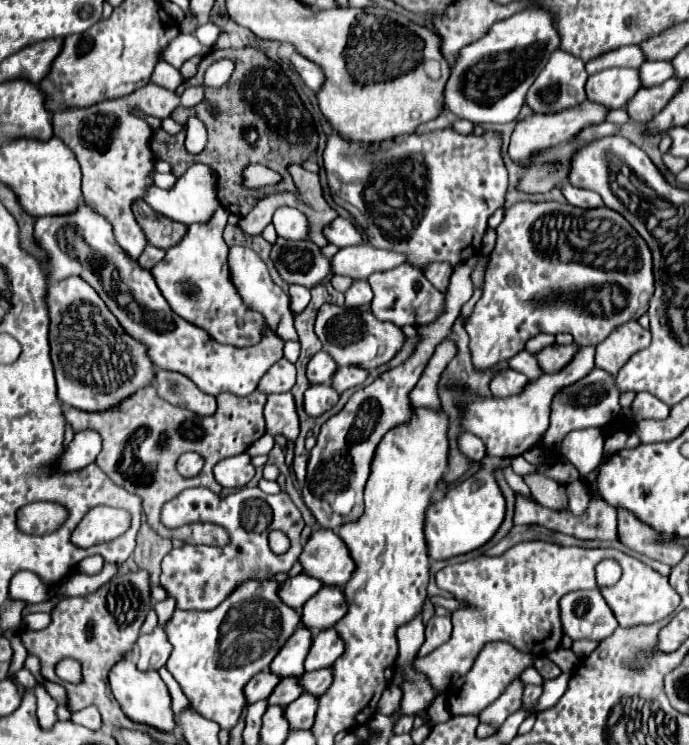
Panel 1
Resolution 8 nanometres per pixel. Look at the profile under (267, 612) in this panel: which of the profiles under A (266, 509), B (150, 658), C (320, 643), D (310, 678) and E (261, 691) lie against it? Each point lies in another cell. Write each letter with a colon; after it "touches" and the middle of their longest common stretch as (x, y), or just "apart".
A: touches (227, 596)
B: touches (169, 643)
C: apart
D: apart
E: touches (248, 681)

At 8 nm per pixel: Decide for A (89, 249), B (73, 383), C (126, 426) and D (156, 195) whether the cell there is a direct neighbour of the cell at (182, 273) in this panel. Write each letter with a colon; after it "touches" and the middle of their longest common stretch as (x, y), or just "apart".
A: touches (195, 324)
B: apart
C: apart
D: touches (199, 223)

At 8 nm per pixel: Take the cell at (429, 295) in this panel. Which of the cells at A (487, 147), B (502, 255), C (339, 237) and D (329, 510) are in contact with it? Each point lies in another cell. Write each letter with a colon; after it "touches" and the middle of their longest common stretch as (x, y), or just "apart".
A: touches (414, 267)
B: apart
C: apart
D: touches (438, 315)

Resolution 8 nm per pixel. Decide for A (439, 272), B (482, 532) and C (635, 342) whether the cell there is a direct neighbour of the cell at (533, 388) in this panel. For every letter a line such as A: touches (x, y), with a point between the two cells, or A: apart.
A: apart
B: touches (498, 456)
C: touches (594, 355)

